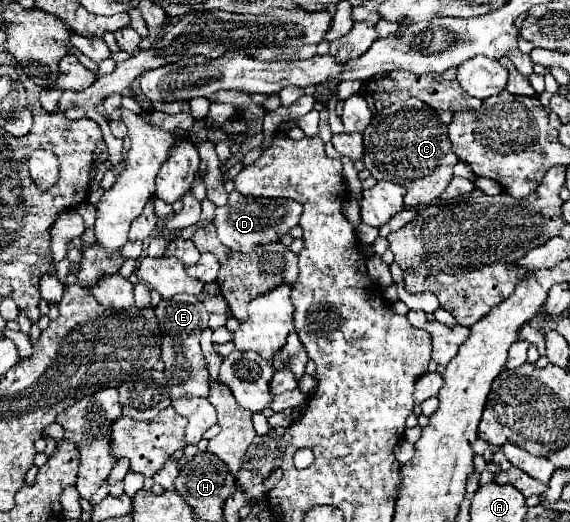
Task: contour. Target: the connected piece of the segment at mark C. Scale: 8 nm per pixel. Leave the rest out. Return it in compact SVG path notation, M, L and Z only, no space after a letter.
M410 97L406 109L386 115L378 113L372 117L370 125L364 129L362 161L376 181L392 181L404 187L406 205L418 207L428 205L446 189L458 157L452 153L452 143L448 135L444 135L444 125L440 123L434 109Z

